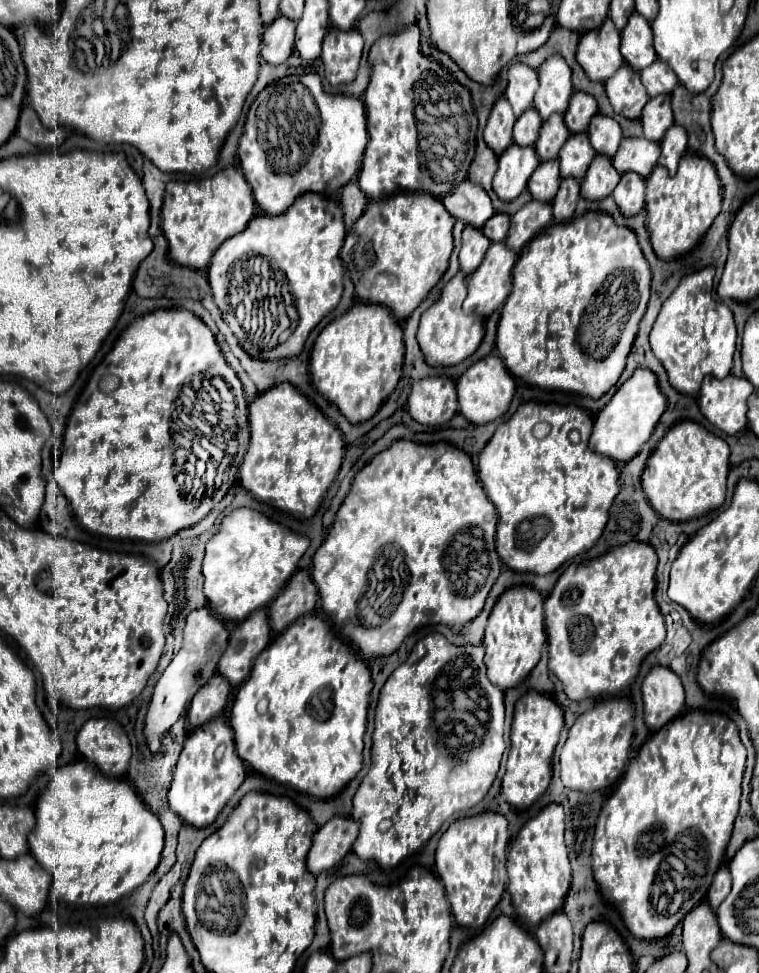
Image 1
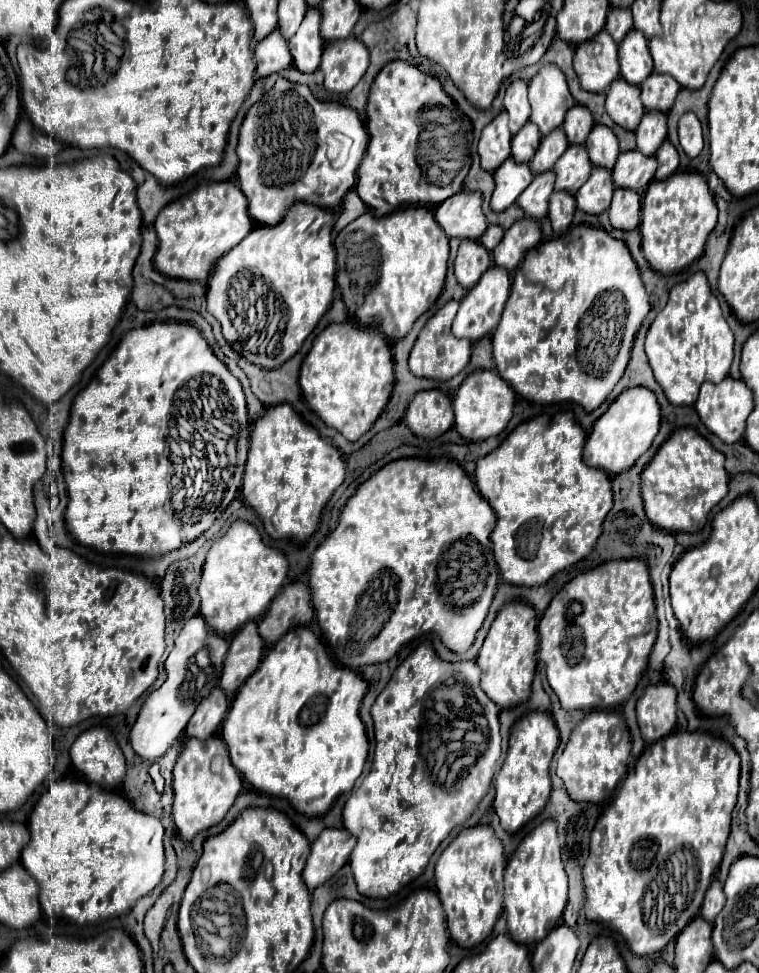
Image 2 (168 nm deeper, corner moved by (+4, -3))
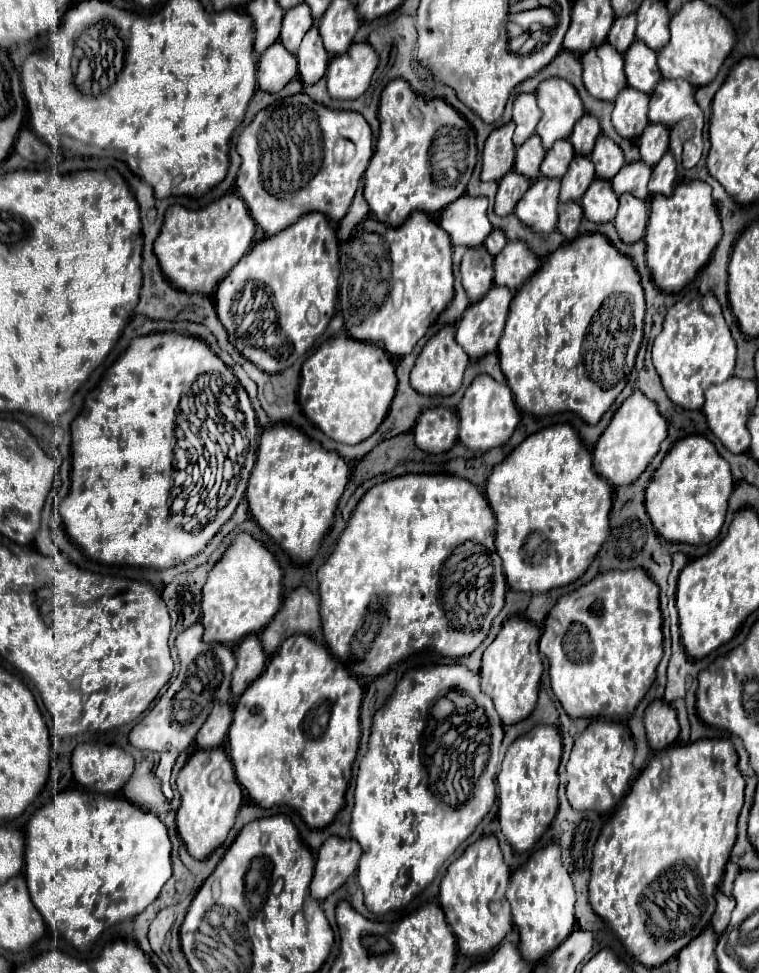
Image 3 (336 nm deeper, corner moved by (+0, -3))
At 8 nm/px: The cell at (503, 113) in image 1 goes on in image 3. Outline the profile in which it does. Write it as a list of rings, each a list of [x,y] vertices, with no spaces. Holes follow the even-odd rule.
[[[507,123],[499,129],[495,129],[483,149],[483,171],[481,171],[481,181],[499,181],[505,173],[513,169],[515,161],[515,145],[511,141],[515,123]]]

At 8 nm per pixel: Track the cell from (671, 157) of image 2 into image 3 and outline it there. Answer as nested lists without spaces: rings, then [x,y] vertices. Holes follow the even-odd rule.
[[[667,151],[663,155],[663,159],[659,161],[659,165],[653,167],[653,175],[649,181],[649,191],[653,195],[671,195],[673,187],[675,187],[675,159],[673,153]]]

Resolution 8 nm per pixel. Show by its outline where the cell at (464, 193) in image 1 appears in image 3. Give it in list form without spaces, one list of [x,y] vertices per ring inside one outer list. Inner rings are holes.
[[[463,195],[441,213],[441,227],[451,237],[453,245],[479,247],[491,233],[487,219],[487,199]]]

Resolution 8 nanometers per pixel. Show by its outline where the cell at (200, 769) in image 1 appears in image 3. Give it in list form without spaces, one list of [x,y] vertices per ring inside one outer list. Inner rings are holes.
[[[219,747],[213,751],[197,751],[177,775],[177,791],[181,795],[181,807],[177,811],[177,833],[183,839],[187,851],[195,859],[207,859],[229,835],[235,815],[243,803],[243,791],[235,781],[231,759]]]

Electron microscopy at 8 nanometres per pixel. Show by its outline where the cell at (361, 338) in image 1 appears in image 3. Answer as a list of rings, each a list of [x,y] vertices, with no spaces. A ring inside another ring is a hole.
[[[337,335],[323,341],[303,363],[299,405],[305,417],[327,437],[345,445],[355,445],[377,431],[395,395],[395,385],[395,367],[383,349],[373,343],[355,341],[347,335]]]

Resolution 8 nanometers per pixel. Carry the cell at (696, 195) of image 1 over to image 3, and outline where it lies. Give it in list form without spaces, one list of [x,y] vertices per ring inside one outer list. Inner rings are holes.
[[[705,181],[679,183],[671,197],[655,195],[651,199],[649,225],[645,233],[645,257],[651,277],[663,293],[679,293],[687,283],[691,283],[711,259],[719,239],[721,221],[711,199],[711,187]]]

